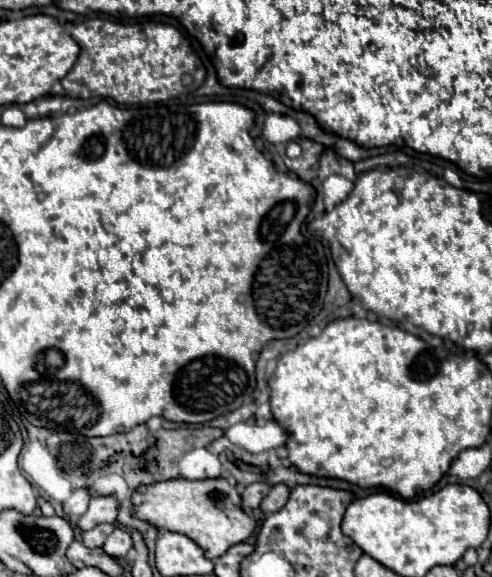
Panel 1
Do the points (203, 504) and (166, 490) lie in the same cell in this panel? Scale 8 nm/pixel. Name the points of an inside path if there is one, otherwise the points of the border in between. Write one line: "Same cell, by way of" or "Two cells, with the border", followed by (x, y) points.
Same cell, by way of (186, 498)

